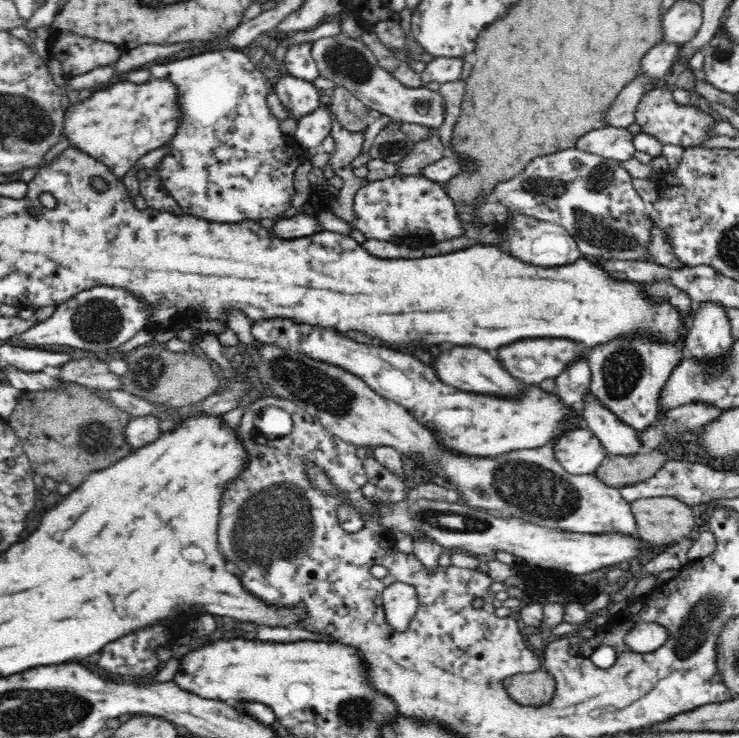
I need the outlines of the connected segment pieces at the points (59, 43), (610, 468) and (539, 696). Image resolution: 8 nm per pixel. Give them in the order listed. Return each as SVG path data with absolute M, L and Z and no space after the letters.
M61 31L52 34L50 50L50 58L61 61L63 71L69 78L116 63L124 53L124 50L111 42Z
M642 450L632 456L606 453L595 475L606 485L618 488L653 478L669 460L660 451Z
M544 670L510 676L503 685L516 704L536 708L545 705L555 691L554 678Z

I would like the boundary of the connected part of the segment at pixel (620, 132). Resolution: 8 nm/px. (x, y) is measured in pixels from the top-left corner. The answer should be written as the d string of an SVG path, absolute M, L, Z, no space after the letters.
M602 126L579 136L573 148L610 160L625 161L637 156L631 138L625 128Z

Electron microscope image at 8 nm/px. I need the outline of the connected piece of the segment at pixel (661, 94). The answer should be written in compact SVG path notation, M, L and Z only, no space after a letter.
M656 86L642 95L635 108L634 122L638 124L641 132L652 136L663 146L672 144L680 147L694 147L699 142L704 142L708 139L705 134L707 128L716 120L711 115L694 109L690 104L678 106L674 102L671 90L671 88Z

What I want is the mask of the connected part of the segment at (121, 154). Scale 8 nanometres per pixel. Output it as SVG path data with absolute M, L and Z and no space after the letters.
M151 79L146 84L110 84L110 88L93 92L86 100L69 104L64 117L61 134L69 146L110 167L122 179L144 154L168 144L181 112L176 87L169 80Z

